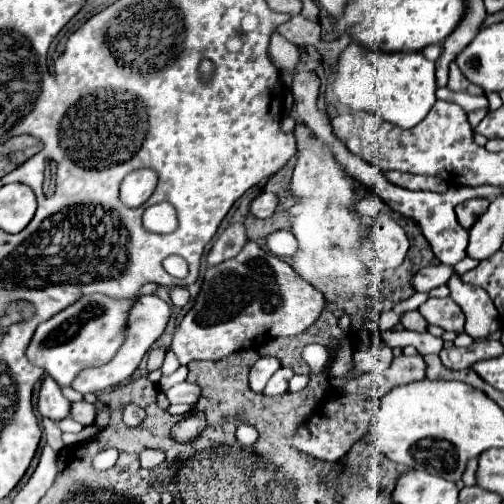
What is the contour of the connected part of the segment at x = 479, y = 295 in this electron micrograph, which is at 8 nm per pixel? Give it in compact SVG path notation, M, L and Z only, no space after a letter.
M452 275L446 285L450 289L450 297L462 307L466 315L466 333L472 339L488 337L502 327L498 321L498 311L482 287L464 283L458 275Z

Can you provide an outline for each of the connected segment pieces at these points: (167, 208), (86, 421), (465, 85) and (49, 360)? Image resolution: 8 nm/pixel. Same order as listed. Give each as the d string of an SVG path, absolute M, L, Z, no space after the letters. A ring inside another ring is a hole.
M158 203L144 211L144 227L152 233L172 233L178 229L176 209L170 203Z
M86 401L72 403L70 407L70 417L82 425L92 425L94 423L94 405Z
M450 65L450 83L448 83L448 89L450 91L466 91L466 93L472 93L472 95L484 95L484 91L480 87L474 87L470 85L464 75L458 71L458 67Z
M106 295L82 297L78 303L38 325L26 349L28 361L54 377L60 387L70 385L82 369L104 365L116 355L118 347L124 341L124 325L130 307L132 303L122 303Z

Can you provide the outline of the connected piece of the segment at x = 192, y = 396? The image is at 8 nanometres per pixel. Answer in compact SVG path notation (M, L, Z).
M184 381L184 383L178 383L178 385L170 387L166 391L166 397L170 399L170 403L186 403L186 405L194 407L198 403L198 399L200 399L200 393L202 391L200 391L198 385Z

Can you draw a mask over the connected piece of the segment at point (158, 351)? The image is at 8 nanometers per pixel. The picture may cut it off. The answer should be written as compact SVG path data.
M164 347L152 349L150 355L148 355L148 371L160 369L160 367L162 367L162 361L164 361L164 355L166 355L166 349L164 349Z

